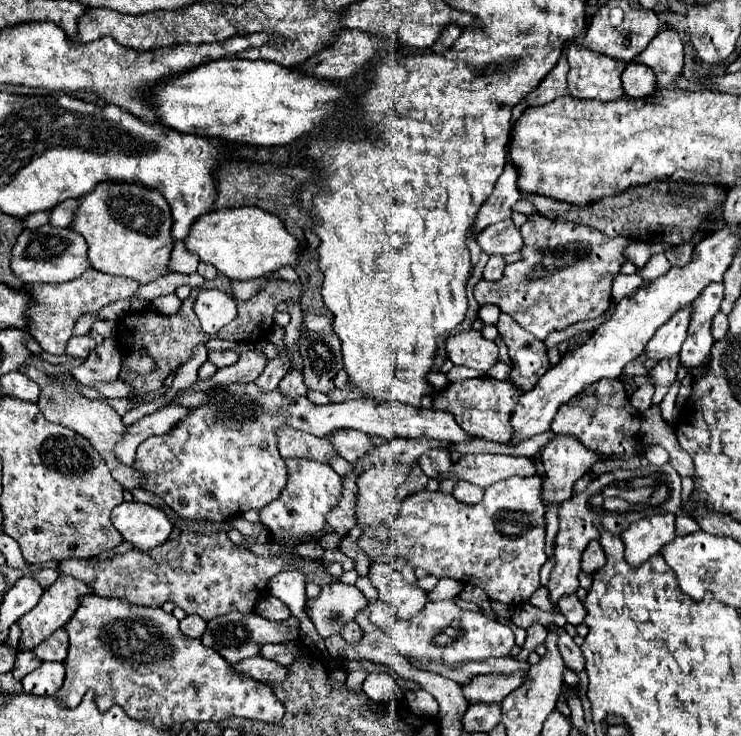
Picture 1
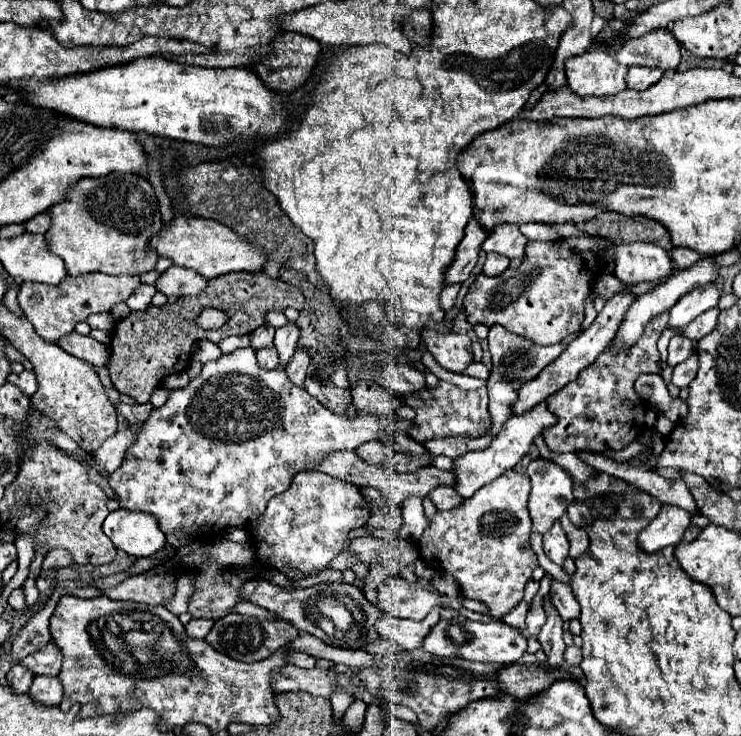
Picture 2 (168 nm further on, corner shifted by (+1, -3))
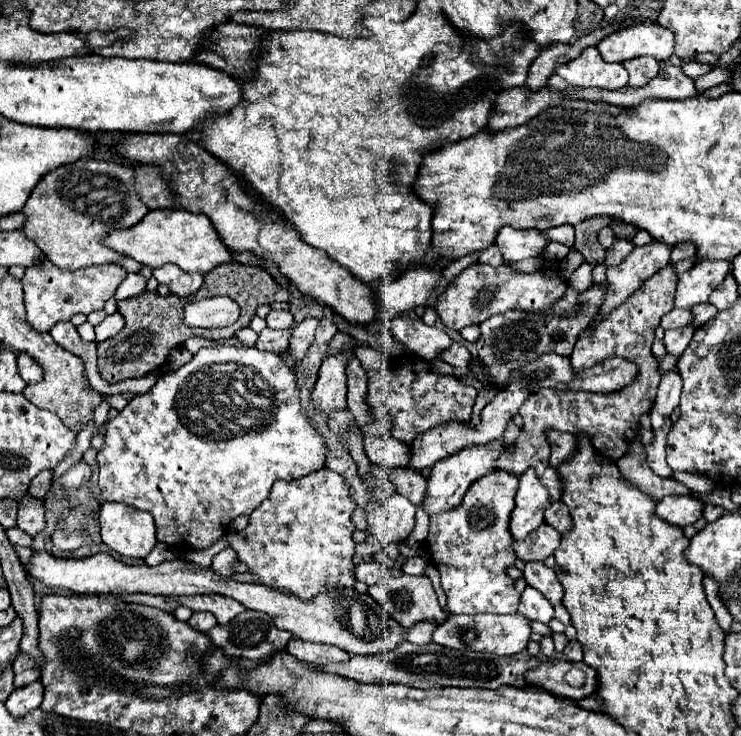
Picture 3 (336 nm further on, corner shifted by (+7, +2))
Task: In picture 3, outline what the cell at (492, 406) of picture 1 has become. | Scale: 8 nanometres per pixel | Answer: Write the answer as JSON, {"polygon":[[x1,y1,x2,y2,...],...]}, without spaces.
{"polygon":[[406,360,394,372,370,370,368,374,368,404,376,410,378,420,384,418,384,412,394,418,394,428,388,430,388,434,404,444,446,422,470,420,476,394,476,388,460,384,456,376,434,374,424,360]]}

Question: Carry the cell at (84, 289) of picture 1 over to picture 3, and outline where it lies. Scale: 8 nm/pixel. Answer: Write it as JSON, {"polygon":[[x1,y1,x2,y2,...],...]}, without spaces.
{"polygon":[[44,260,42,264,28,268,22,278,26,318,34,330,50,332,54,324,70,320,74,314,90,314,94,310,102,310,104,302,114,296,116,288,122,284,124,278,126,270,118,264,102,264,68,272,52,266,50,260]]}

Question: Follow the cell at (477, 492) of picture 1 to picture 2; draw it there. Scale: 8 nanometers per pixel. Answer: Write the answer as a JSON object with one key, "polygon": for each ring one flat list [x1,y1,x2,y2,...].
{"polygon":[[440,485,438,489,432,489,428,493,428,497,432,499,432,503,436,505,438,511,448,511,448,509,458,507,462,503,462,497,452,487,446,487,446,485]]}

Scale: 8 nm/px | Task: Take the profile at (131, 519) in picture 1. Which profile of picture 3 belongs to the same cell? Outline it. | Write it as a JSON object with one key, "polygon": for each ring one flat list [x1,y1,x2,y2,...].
{"polygon":[[102,502,100,534,102,542,120,556,144,558,156,546,156,528,150,512,140,512,126,504]]}

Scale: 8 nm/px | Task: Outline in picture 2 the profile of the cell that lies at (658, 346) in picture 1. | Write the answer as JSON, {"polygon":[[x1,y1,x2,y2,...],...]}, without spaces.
{"polygon":[[716,283,706,285,706,289,692,289,690,293,686,293,686,297,682,297,682,301,678,301,678,305,674,305,674,309,670,309,668,325,674,329,688,325,700,313,716,307,720,297,722,297,722,291,718,289]]}

